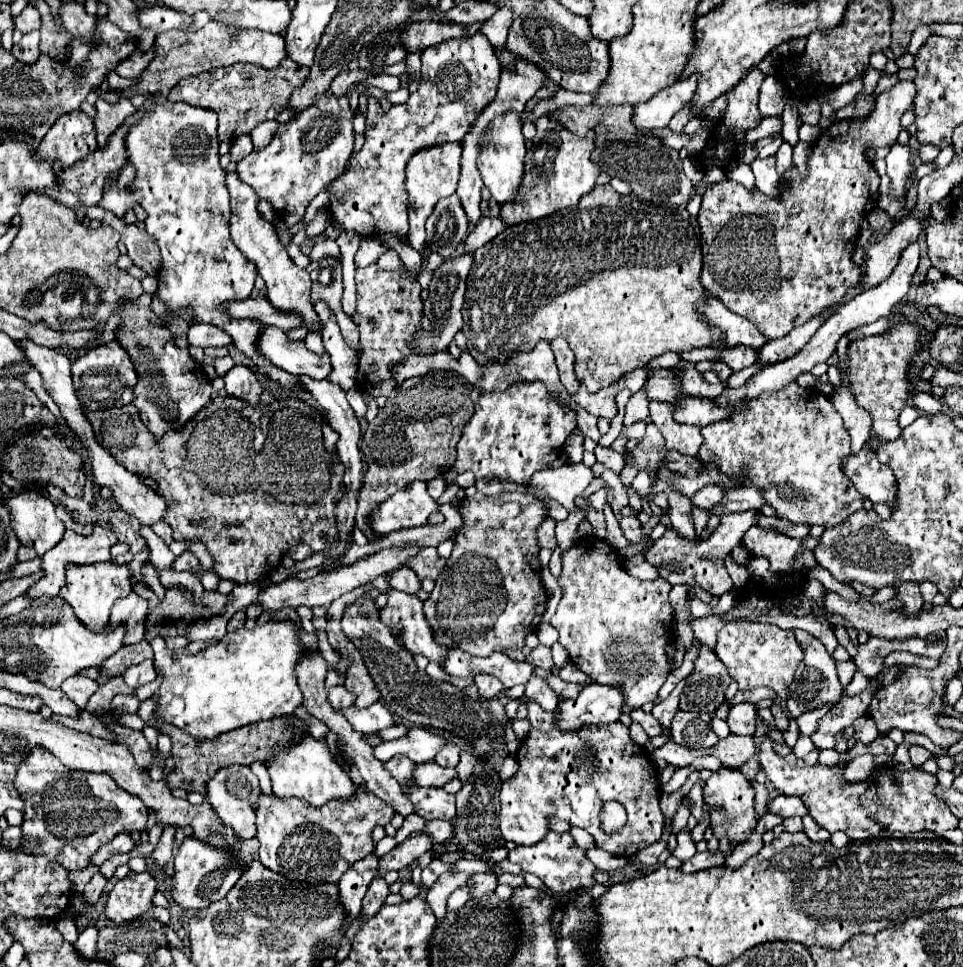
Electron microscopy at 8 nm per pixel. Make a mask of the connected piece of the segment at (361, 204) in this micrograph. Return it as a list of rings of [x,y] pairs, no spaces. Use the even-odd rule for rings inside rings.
[[[483,32],[431,46],[421,52],[421,62],[425,64],[425,74],[421,76],[419,90],[413,92],[405,104],[393,104],[389,110],[383,110],[375,98],[369,100],[365,144],[361,152],[349,160],[345,174],[331,184],[333,196],[329,208],[335,220],[359,236],[407,236],[407,158],[411,158],[415,150],[433,146],[435,142],[461,142],[471,122],[495,98],[501,64]]]

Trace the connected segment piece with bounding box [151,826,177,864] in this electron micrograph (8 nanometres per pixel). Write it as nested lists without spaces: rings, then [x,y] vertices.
[[[167,826],[167,828],[165,828],[165,832],[163,832],[163,836],[161,836],[161,840],[159,840],[159,844],[155,846],[155,850],[153,850],[153,854],[151,854],[157,862],[167,864],[167,862],[173,858],[175,832],[177,832],[175,826]]]

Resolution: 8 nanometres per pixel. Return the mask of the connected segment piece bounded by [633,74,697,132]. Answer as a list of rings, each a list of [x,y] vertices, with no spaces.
[[[691,74],[689,78],[679,78],[673,86],[657,92],[649,102],[637,104],[633,112],[633,124],[647,132],[665,128],[669,120],[681,110],[681,106],[693,98],[695,86],[697,74]]]

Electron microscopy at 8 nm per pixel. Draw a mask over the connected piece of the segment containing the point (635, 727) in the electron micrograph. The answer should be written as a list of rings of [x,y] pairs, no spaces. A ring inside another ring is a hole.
[[[632,722],[629,726],[631,739],[640,746],[644,746],[646,741],[649,740],[648,735],[645,733],[642,726],[638,723]]]

